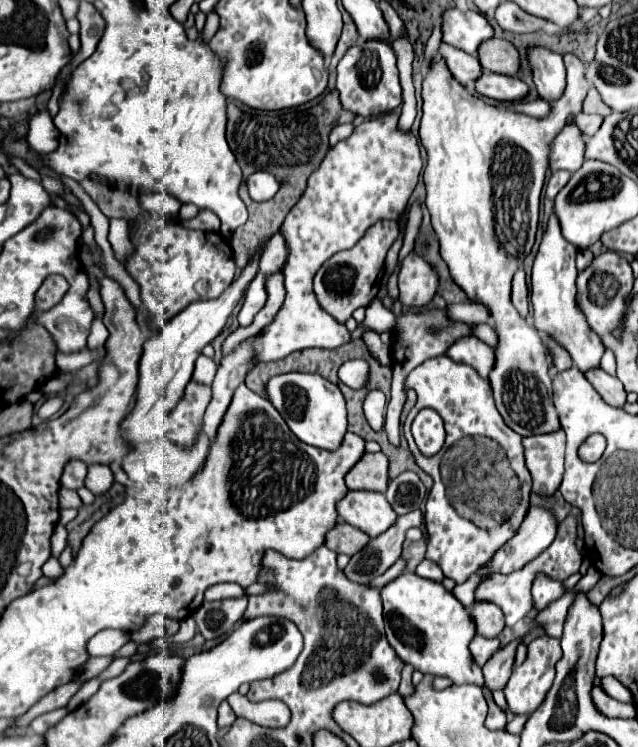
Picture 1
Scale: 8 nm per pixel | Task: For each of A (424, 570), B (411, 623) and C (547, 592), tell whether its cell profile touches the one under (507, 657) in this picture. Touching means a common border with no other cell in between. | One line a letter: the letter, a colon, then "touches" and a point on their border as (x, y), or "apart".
A: apart
B: touches (484, 680)
C: apart

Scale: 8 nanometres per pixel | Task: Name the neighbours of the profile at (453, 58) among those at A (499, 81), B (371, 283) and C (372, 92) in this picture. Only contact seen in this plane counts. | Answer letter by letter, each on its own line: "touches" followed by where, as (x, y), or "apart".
A: touches (477, 79)
B: apart
C: apart

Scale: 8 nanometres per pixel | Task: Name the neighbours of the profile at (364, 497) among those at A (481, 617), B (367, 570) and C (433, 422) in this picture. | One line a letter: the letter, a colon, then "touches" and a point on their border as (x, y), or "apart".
A: apart
B: touches (386, 529)
C: apart

